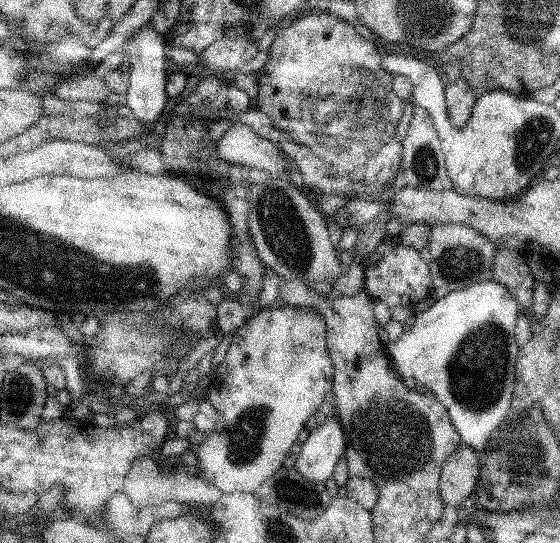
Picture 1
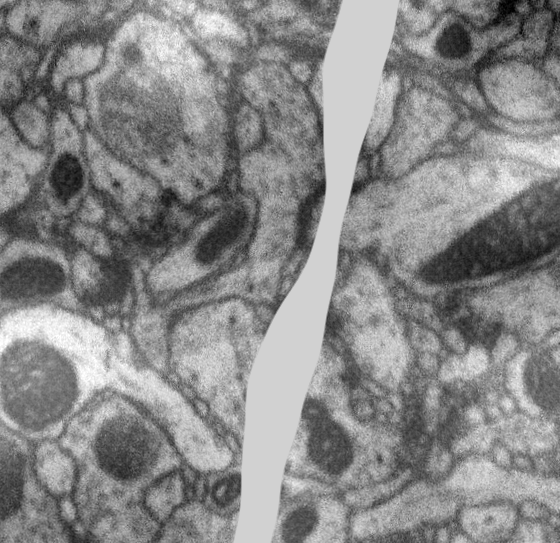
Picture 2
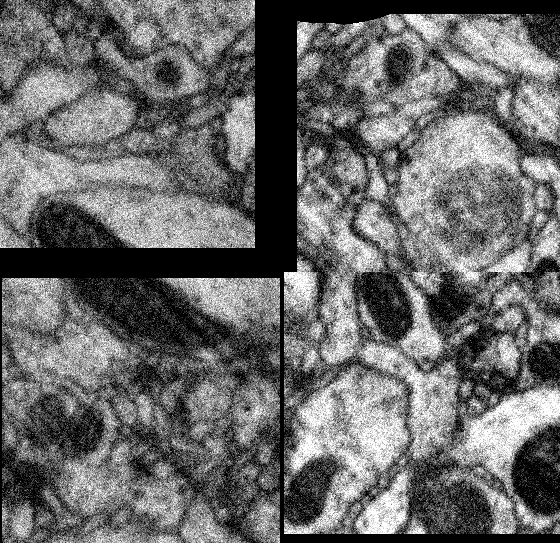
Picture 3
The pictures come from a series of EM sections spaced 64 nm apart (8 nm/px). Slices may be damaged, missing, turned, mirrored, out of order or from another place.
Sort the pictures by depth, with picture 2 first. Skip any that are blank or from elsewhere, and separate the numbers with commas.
2, 3, 1

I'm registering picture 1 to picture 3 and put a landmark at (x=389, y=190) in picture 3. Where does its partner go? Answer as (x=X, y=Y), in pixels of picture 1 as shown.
(x=252, y=105)

